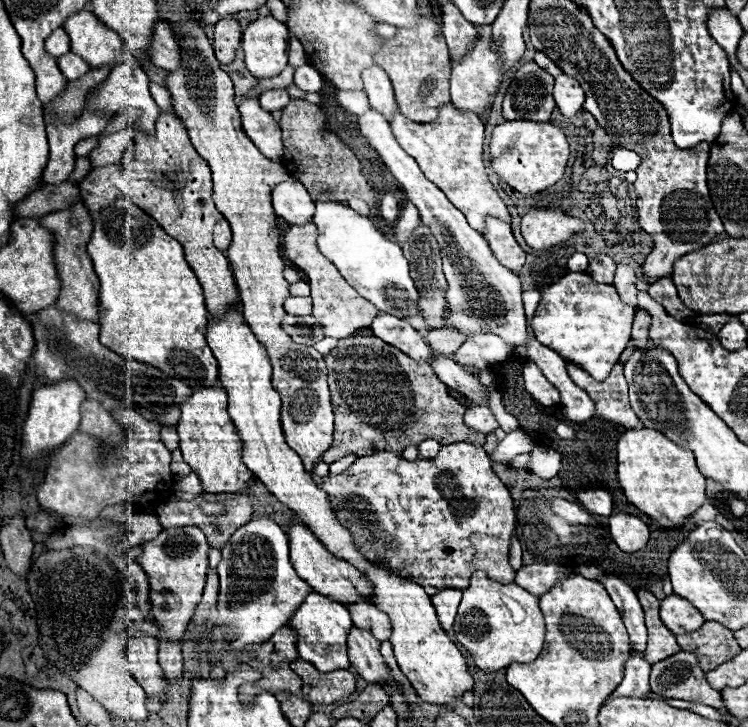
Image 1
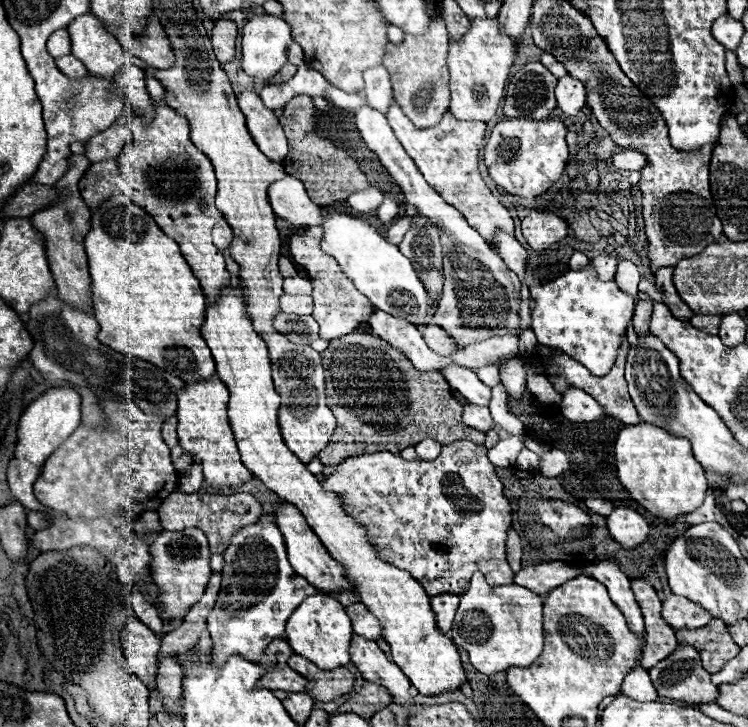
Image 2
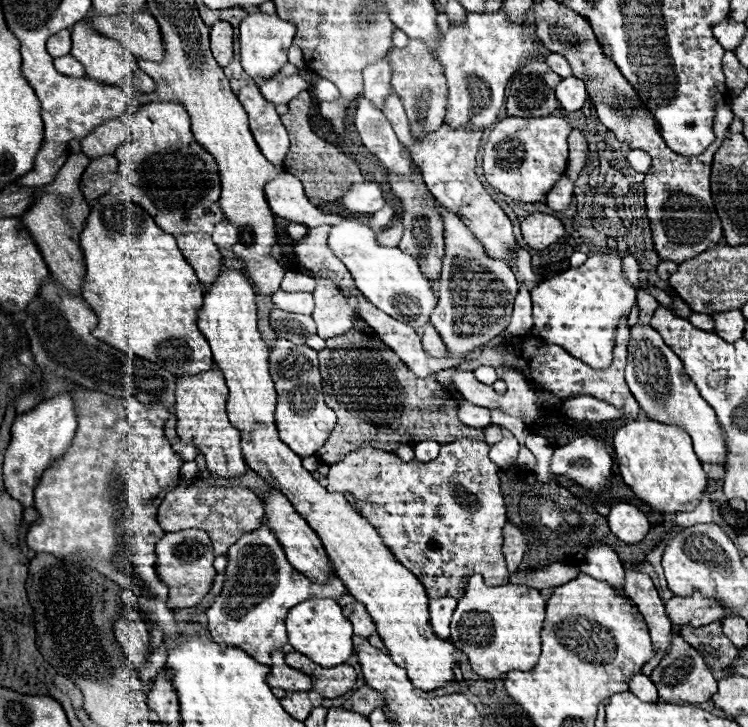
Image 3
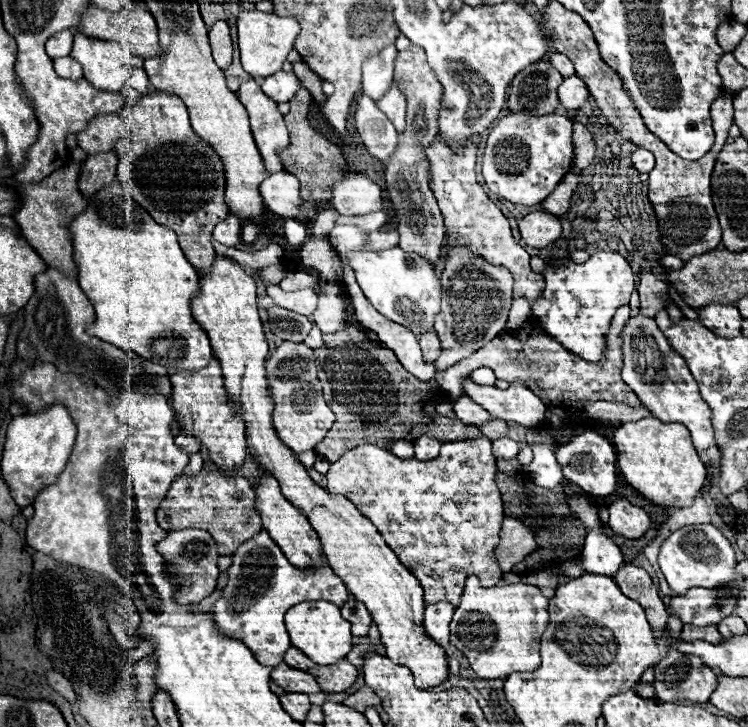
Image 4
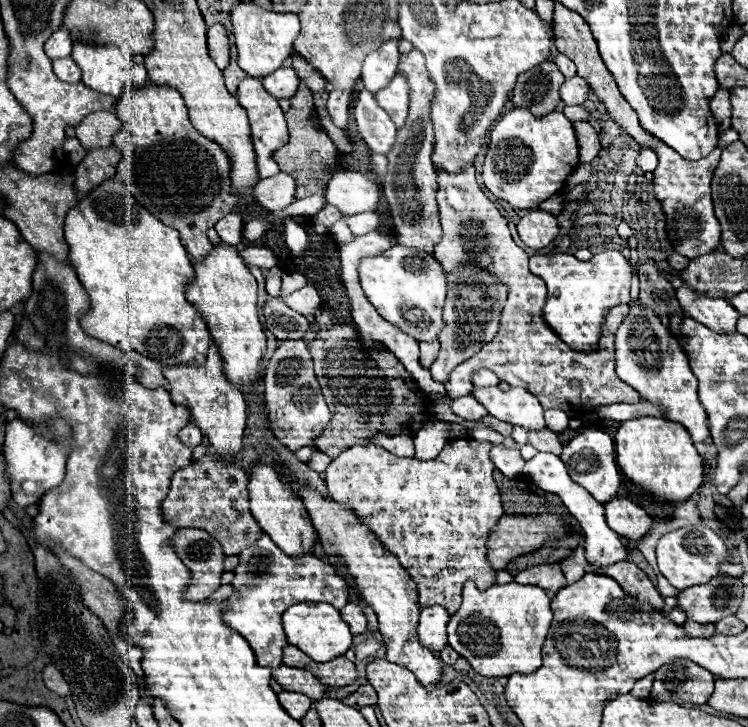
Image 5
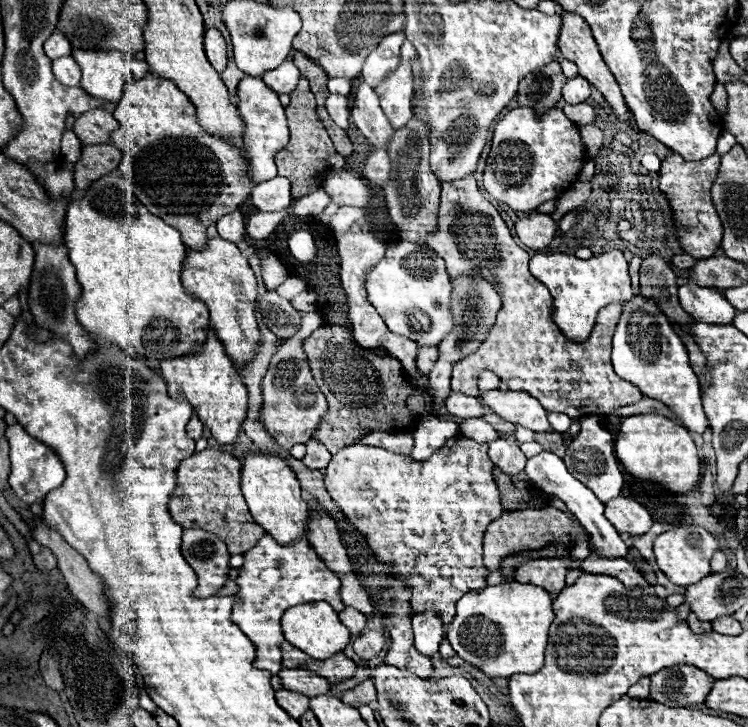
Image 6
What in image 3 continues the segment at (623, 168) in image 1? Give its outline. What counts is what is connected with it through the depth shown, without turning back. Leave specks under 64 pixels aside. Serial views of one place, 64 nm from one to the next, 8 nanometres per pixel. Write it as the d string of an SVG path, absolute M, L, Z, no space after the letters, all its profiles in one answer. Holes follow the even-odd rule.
M630 150L624 158L624 162L634 168L636 172L646 172L646 168L650 168L650 156L642 154L642 150Z

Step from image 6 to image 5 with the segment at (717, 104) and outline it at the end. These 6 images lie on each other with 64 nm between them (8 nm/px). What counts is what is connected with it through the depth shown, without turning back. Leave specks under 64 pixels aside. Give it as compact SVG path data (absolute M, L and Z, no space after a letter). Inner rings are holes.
M720 88L716 92L716 96L710 100L710 108L712 108L712 116L714 120L718 122L718 132L720 136L730 130L730 112L732 112L732 106L730 106L730 92Z

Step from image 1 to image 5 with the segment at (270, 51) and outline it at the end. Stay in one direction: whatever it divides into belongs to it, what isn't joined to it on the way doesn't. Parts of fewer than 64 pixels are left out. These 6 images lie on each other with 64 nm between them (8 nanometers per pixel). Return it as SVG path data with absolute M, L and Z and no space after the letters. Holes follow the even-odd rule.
M244 2L232 8L232 26L238 48L238 64L246 74L254 78L264 78L278 70L292 54L292 44L300 32L300 20L296 14L280 14Z

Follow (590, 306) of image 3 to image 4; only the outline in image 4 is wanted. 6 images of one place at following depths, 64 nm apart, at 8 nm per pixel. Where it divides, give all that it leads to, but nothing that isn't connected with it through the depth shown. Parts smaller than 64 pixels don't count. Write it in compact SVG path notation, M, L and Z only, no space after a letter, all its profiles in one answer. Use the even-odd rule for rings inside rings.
M596 252L584 264L574 264L570 258L546 264L538 256L532 256L532 270L546 280L542 296L532 304L534 318L538 318L542 332L554 336L554 340L570 348L576 356L598 362L604 356L606 328L610 328L612 314L622 304L630 304L630 294L634 290L634 272L624 256L618 252Z

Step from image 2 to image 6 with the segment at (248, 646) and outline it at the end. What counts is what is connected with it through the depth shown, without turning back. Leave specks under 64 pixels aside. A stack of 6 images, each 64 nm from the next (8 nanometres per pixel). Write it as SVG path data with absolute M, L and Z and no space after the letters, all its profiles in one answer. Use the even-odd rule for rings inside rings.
M262 536L252 550L244 552L244 564L240 568L236 584L236 596L240 602L234 604L230 620L234 620L234 624L238 624L238 628L242 628L242 632L246 632L246 636L250 636L250 640L254 642L254 666L270 670L272 674L282 668L280 644L284 642L284 636L280 628L280 618L286 608L320 600L328 602L338 612L344 608L344 602L340 598L340 578L332 570L328 570L328 566L316 556L314 548L304 540L282 546L272 536Z

